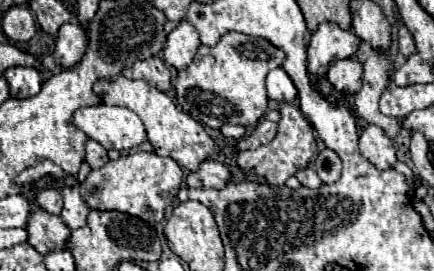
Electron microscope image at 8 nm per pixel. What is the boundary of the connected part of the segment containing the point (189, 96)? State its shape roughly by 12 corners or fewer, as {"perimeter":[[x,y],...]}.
{"perimeter":[[224,34],[178,72],[176,102],[196,122],[254,126],[264,78],[284,52]]}

